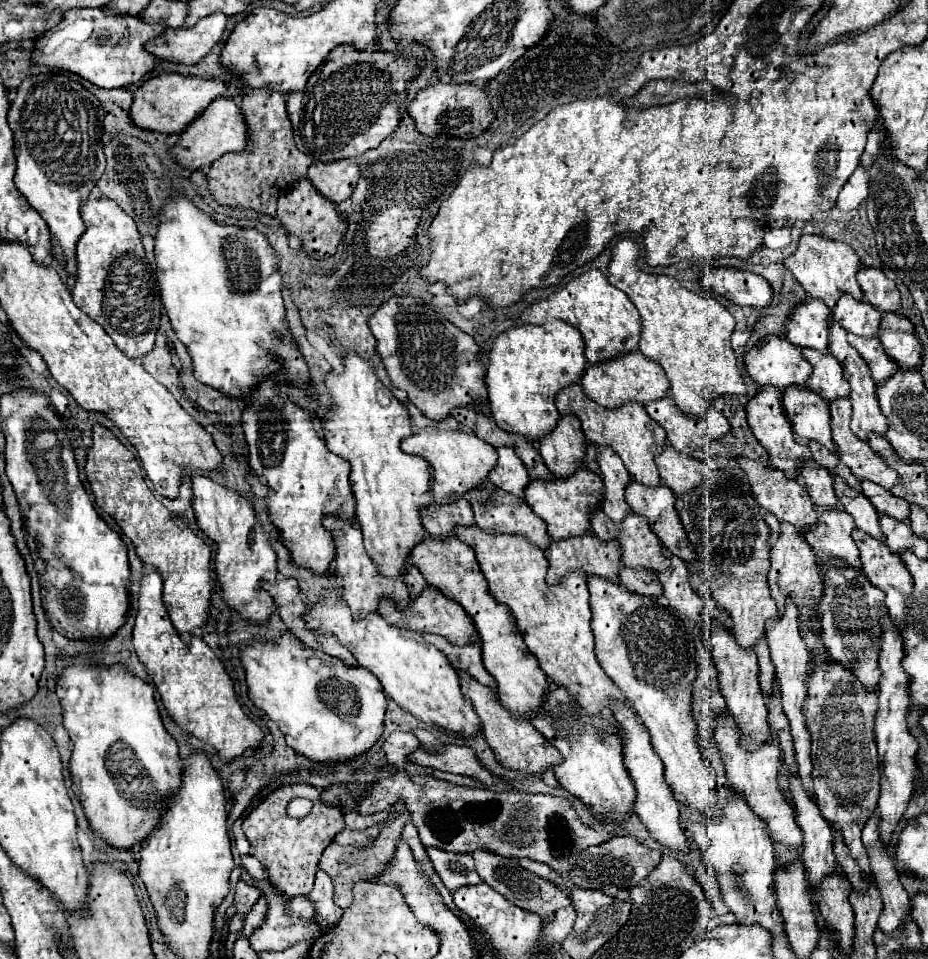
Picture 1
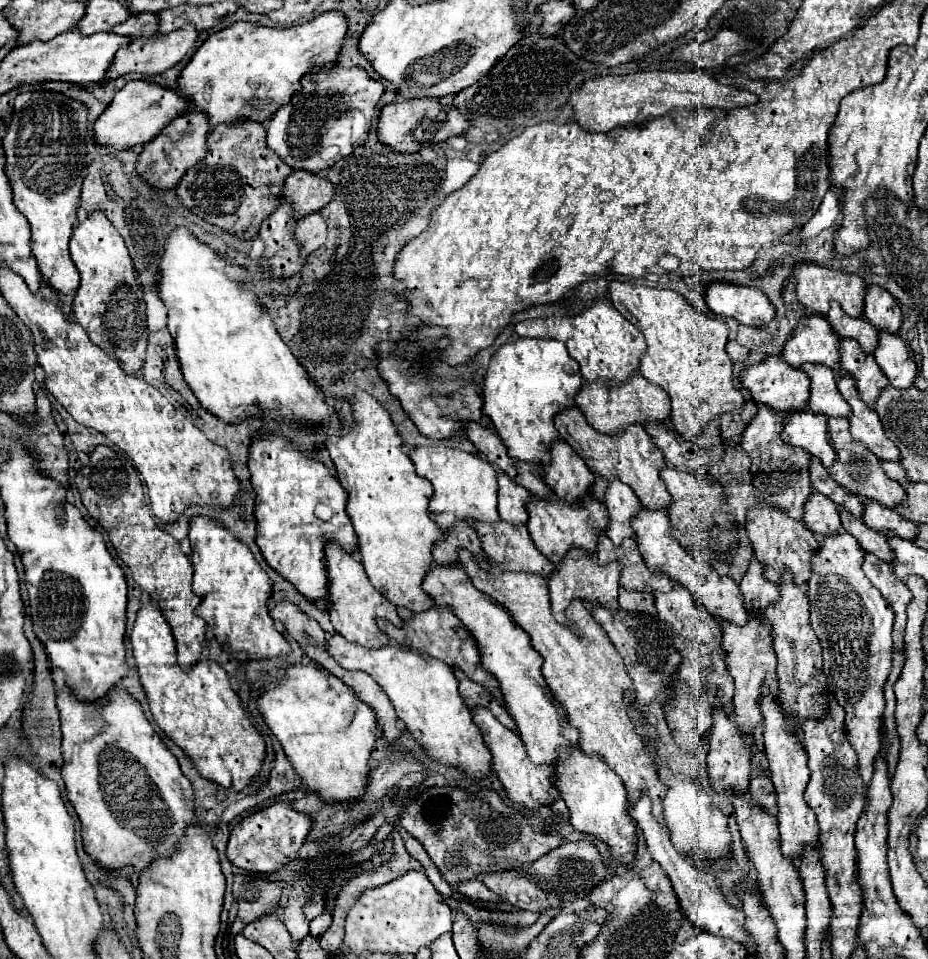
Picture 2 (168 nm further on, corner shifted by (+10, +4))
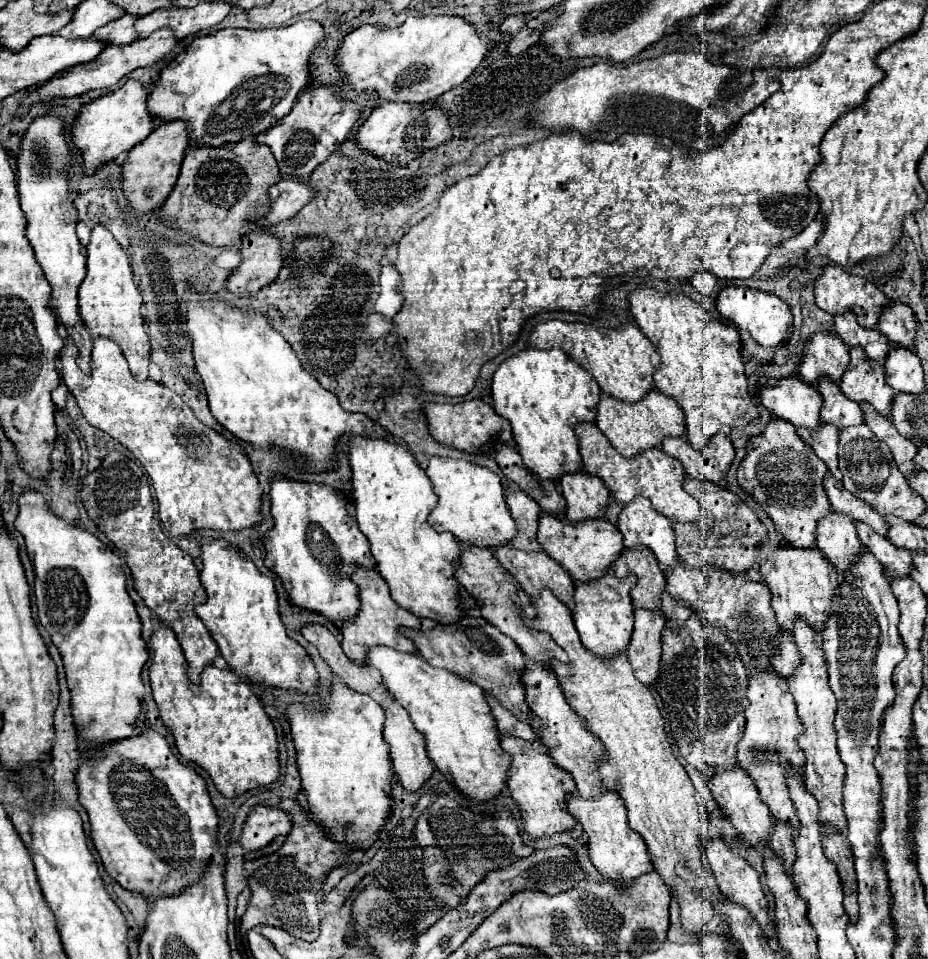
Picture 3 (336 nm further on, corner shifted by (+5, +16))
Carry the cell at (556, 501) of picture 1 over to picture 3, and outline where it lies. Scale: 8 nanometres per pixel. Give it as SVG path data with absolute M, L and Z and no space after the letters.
M546 512L540 514L538 542L544 548L544 552L572 576L572 580L582 580L582 582L598 580L600 576L604 576L610 570L612 562L620 558L624 550L620 532L608 520L586 520L580 524L572 524L568 518L556 520Z

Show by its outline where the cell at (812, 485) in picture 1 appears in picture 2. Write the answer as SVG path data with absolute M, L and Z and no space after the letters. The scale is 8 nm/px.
M819 492L809 494L803 508L803 520L819 536L829 536L841 530L837 506L833 504L833 500Z

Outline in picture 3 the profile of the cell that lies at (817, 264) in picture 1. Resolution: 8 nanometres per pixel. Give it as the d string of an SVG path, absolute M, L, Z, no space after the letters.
M828 266L824 268L824 274L814 282L814 294L816 294L816 306L832 316L844 314L844 312L854 312L858 318L858 324L864 328L876 328L882 312L890 306L890 300L866 278L854 276L842 268Z

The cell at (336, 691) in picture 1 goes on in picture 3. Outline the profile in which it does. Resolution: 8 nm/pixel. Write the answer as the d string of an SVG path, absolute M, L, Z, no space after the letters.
M334 680L332 706L328 712L308 712L302 704L292 704L288 710L288 720L294 734L292 738L298 754L302 792L308 800L310 818L318 820L332 840L346 842L350 850L370 850L378 840L394 804L390 796L394 784L390 746L382 736L384 710L372 698L352 692L344 682Z

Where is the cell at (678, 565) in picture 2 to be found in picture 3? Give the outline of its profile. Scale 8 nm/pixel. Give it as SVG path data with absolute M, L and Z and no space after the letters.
M678 562L674 568L666 570L666 592L690 606L702 620L724 630L726 638L738 648L738 656L748 670L768 670L772 658L780 654L778 646L778 624L772 616L770 590L766 584L748 582L744 576L734 578L730 572L720 572L720 568L694 570Z

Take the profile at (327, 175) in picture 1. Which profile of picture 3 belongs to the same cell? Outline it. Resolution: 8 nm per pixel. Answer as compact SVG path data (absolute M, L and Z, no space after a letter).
M282 178L278 184L274 184L268 190L270 198L270 210L258 220L260 226L274 226L282 220L292 218L304 204L312 200L314 192L296 178Z

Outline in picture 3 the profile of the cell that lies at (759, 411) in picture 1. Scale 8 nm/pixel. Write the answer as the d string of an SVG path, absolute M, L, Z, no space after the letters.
M770 420L766 432L750 438L746 444L746 456L738 466L738 482L768 514L780 536L792 544L792 548L814 548L816 524L832 510L824 490L826 472L824 462L816 460L816 454L804 444L792 424Z

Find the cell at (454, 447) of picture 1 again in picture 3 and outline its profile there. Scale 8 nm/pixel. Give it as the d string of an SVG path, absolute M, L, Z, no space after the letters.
M436 456L430 458L426 474L432 480L434 492L438 494L438 506L428 518L428 524L436 532L450 532L462 544L488 548L492 552L504 544L510 544L510 540L516 536L516 524L504 502L504 490L498 474L466 460Z

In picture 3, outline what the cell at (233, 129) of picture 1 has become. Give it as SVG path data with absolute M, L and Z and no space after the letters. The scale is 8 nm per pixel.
M174 120L174 122L164 122L158 128L154 128L152 134L144 142L140 142L128 152L122 164L120 176L122 176L124 196L134 212L150 214L152 210L158 210L166 202L168 194L172 192L178 180L178 172L180 172L180 164L182 164L182 156L186 148L188 148L186 124Z

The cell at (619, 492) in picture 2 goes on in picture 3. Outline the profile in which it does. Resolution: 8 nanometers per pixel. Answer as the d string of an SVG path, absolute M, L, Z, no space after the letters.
M638 496L632 504L622 508L618 530L624 536L626 548L650 548L662 568L672 568L678 562L672 522L656 514L650 500Z

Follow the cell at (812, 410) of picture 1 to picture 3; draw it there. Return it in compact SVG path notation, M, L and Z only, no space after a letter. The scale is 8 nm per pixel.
M822 424L816 432L798 428L798 434L808 446L812 446L814 454L828 466L832 476L838 482L842 482L842 472L838 470L838 456L836 456L836 452L838 452L838 432L836 432L836 428L828 428L828 424Z

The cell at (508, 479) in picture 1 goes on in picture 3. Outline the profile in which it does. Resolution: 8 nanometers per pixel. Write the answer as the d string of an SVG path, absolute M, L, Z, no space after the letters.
M514 484L506 494L506 504L518 526L518 534L512 540L512 546L518 550L542 550L542 546L536 542L540 506L530 496L520 492L520 488L516 488Z

